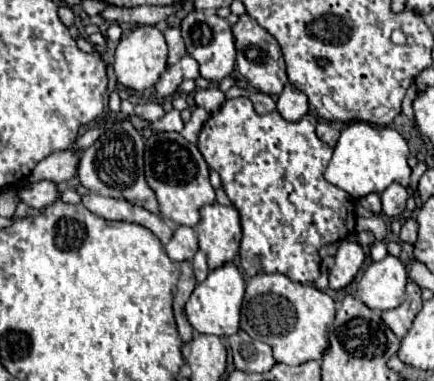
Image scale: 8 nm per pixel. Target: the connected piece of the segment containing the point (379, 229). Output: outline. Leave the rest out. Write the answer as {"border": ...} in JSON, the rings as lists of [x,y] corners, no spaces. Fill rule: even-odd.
{"border":[[[374,214],[368,218],[357,217],[355,230],[356,232],[371,231],[378,241],[384,240],[388,233],[384,220],[379,215]]]}

